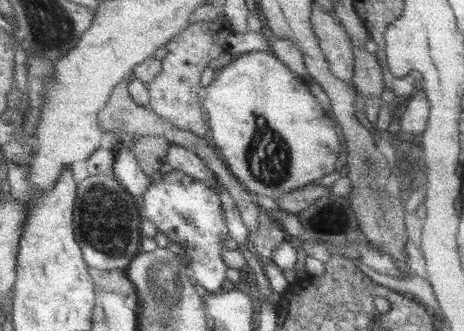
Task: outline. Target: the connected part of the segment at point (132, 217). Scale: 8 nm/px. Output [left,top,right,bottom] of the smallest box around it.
[75,175,144,270]

